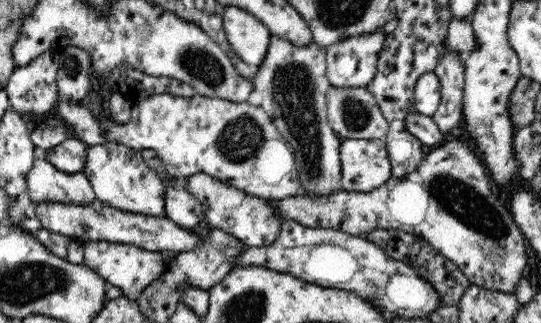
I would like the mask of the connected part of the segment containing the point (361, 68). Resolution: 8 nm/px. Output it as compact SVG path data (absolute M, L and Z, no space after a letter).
M382 30L353 36L325 47L330 86L364 87L376 74L378 52L386 35Z

